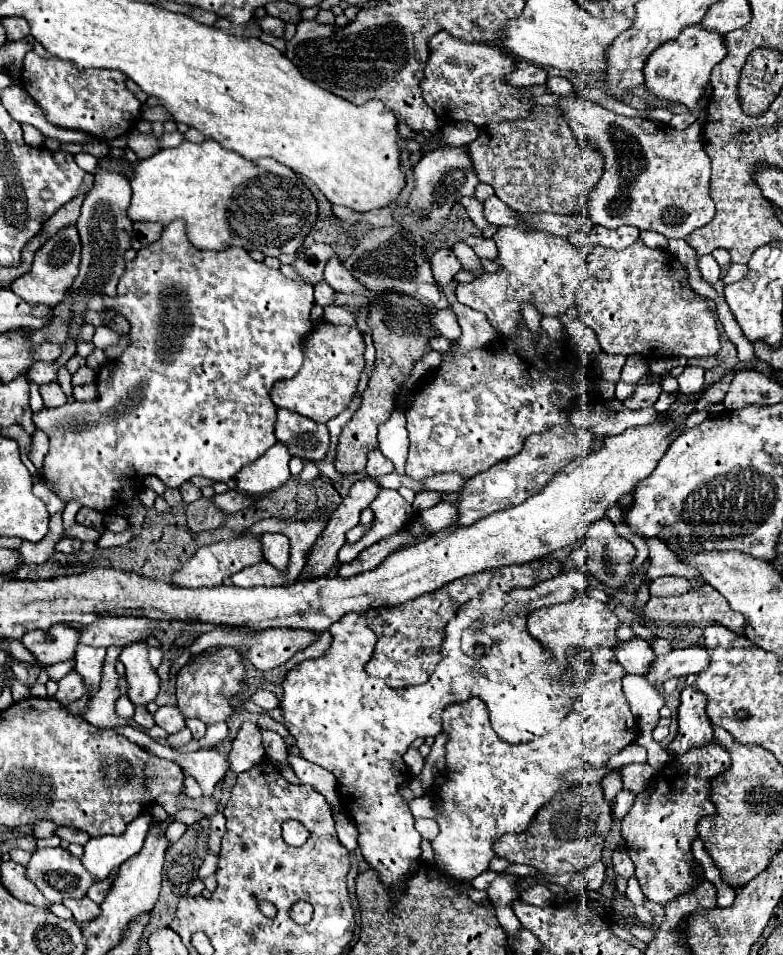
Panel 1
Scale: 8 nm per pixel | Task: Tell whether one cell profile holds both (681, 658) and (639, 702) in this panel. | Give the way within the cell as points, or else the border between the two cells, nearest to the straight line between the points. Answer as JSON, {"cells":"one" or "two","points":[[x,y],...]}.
{"cells":"two","points":[[643,676],[643,680],[648,681],[649,684],[652,684],[654,687],[661,689]]}

